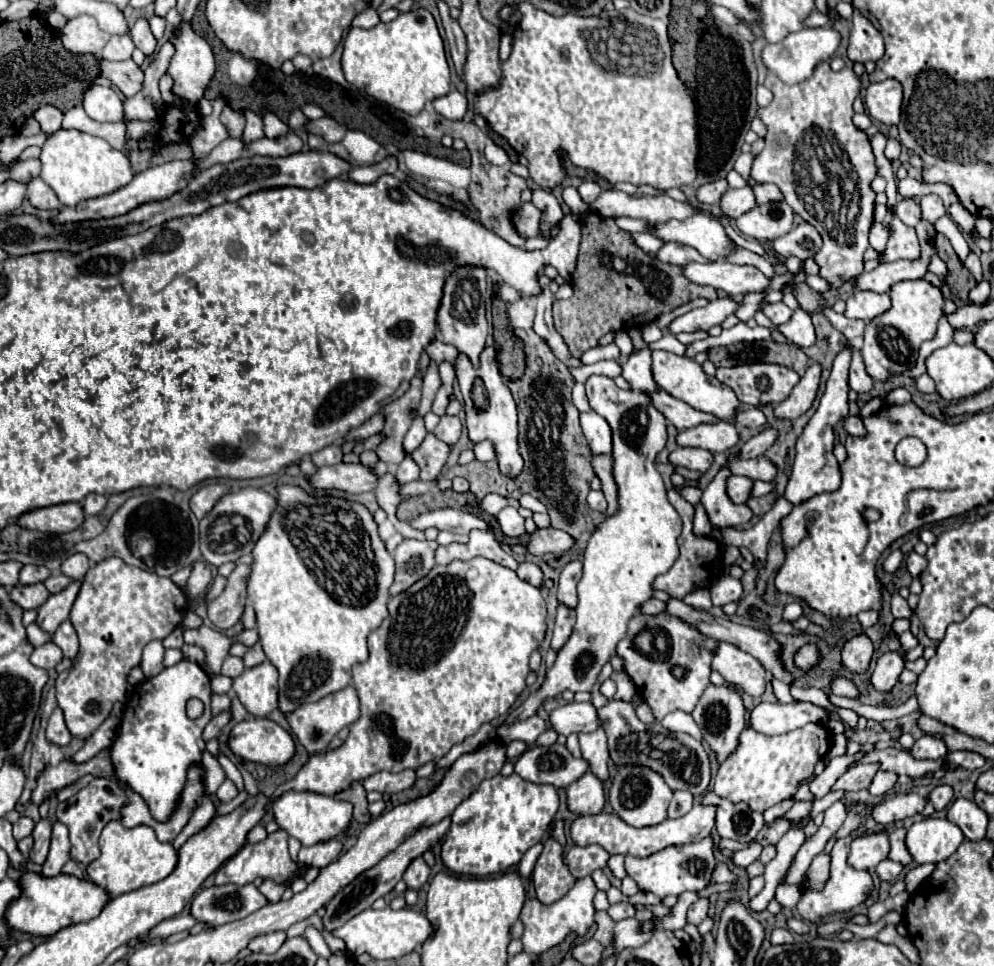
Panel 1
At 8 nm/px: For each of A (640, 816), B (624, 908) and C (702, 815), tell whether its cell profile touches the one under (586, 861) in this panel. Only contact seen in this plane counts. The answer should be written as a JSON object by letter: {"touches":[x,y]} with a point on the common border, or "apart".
{"A":"apart","B":"apart","C":{"touches":[595,843]}}

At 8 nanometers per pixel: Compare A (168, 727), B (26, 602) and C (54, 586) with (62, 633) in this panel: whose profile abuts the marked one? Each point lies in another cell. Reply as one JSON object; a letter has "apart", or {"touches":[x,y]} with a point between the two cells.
{"A":"apart","B":"apart","C":"apart"}

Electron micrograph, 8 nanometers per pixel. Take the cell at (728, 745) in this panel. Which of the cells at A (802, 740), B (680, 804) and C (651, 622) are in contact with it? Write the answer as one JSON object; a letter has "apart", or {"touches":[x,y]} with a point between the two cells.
{"A":{"touches":[737,746]},"B":"apart","C":{"touches":[700,697]}}

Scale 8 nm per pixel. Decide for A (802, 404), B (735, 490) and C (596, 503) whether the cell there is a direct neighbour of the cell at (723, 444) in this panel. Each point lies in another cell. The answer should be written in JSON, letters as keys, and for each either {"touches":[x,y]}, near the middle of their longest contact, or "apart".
{"A":"apart","B":"apart","C":"apart"}

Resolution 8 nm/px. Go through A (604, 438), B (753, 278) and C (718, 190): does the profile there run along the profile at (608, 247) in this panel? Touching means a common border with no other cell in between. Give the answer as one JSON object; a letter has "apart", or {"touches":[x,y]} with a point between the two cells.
{"A":"apart","B":{"touches":[695,283]},"C":"apart"}

